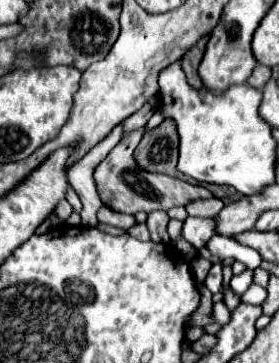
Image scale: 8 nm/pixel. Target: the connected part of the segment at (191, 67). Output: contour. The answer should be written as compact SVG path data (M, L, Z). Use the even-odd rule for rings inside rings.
M203 37L203 39L183 57L183 61L181 61L183 71L185 71L185 75L187 75L187 81L189 81L189 85L195 87L195 89L201 89L201 87L203 87L201 77L199 77L199 73L197 73L197 67L199 67L199 63L201 63L201 59L203 59L205 47L207 47L207 37Z

